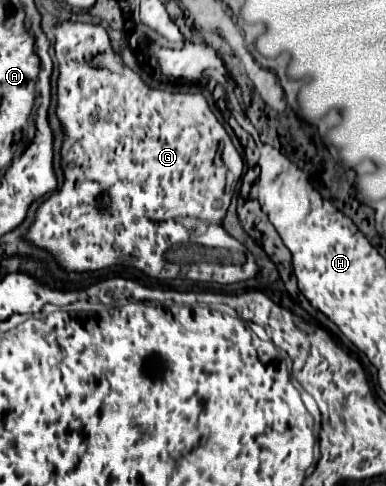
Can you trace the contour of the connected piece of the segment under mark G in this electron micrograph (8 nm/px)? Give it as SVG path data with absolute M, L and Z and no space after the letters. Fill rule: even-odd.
M60 24L56 28L56 42L54 42L54 50L56 50L56 60L60 64L60 76L58 76L58 108L56 114L60 118L60 122L66 128L66 140L62 144L62 160L64 160L64 170L66 170L66 178L64 184L58 192L54 192L46 202L42 202L42 206L36 212L36 220L30 226L26 238L40 246L46 248L48 252L54 254L54 258L60 262L60 266L64 266L66 270L74 270L74 272L86 272L86 270L100 270L100 268L108 268L114 264L116 256L132 256L136 254L136 266L140 270L144 270L148 276L166 280L166 278L186 278L186 280L198 280L198 282L220 282L220 284L232 284L232 282L242 282L248 280L252 276L256 276L258 266L254 262L254 256L244 250L244 246L230 236L224 226L222 226L222 218L224 212L230 204L228 198L232 198L236 182L242 174L242 158L240 154L234 150L234 154L226 160L226 158L218 158L216 168L214 168L214 156L218 156L218 152L222 152L222 144L220 140L230 140L230 136L226 134L224 126L216 120L216 116L210 112L208 102L202 94L182 94L182 92L164 92L158 88L148 88L140 76L136 72L132 72L130 68L124 66L122 58L112 50L110 46L110 38L106 34L106 30L98 24ZM226 172L232 172L232 182L226 188Z

